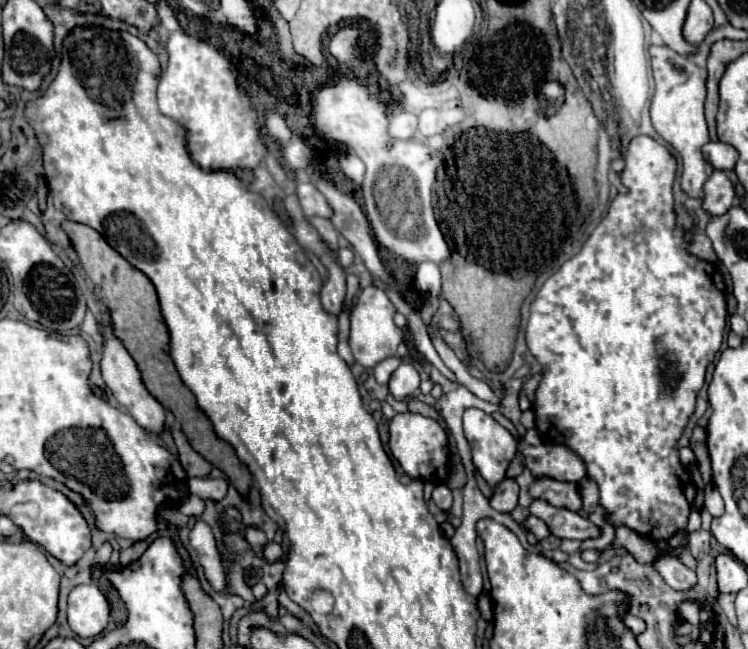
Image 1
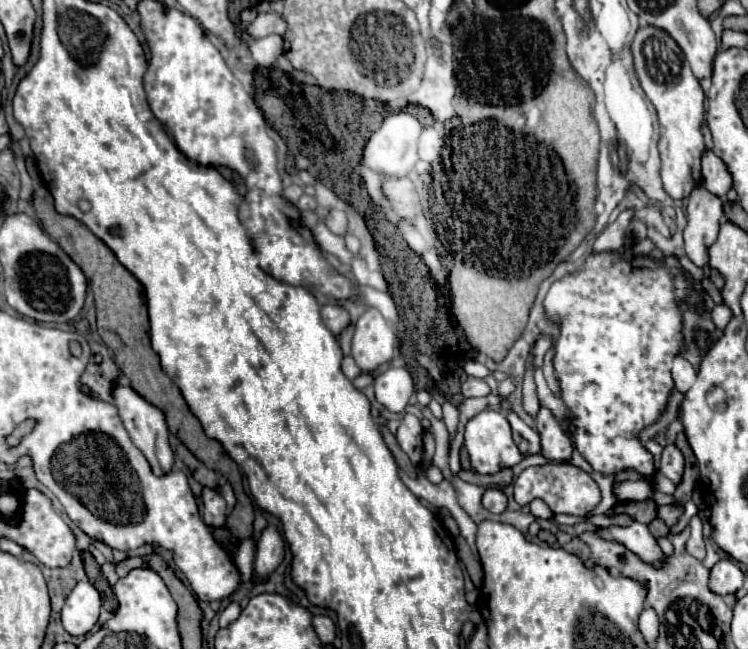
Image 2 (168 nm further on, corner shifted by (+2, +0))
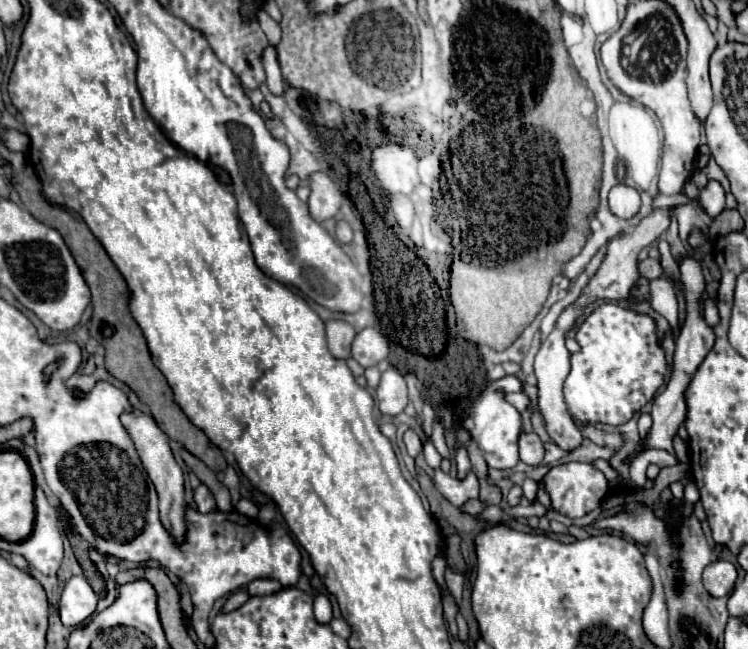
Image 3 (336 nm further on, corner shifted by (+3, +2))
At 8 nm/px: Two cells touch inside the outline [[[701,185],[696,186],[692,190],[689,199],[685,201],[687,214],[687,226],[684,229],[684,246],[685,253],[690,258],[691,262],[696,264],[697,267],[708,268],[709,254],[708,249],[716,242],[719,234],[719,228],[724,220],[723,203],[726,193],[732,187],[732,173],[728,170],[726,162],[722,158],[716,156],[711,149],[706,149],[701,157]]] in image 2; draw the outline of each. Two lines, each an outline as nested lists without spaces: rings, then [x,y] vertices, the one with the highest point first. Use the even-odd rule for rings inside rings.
[[[706,149],[701,157],[701,185],[712,194],[723,198],[732,187],[732,173],[728,170],[726,162],[716,156],[711,149]]]
[[[696,186],[685,201],[687,226],[684,229],[685,253],[697,267],[708,268],[708,249],[716,242],[724,220],[724,199],[712,194],[704,186]]]

